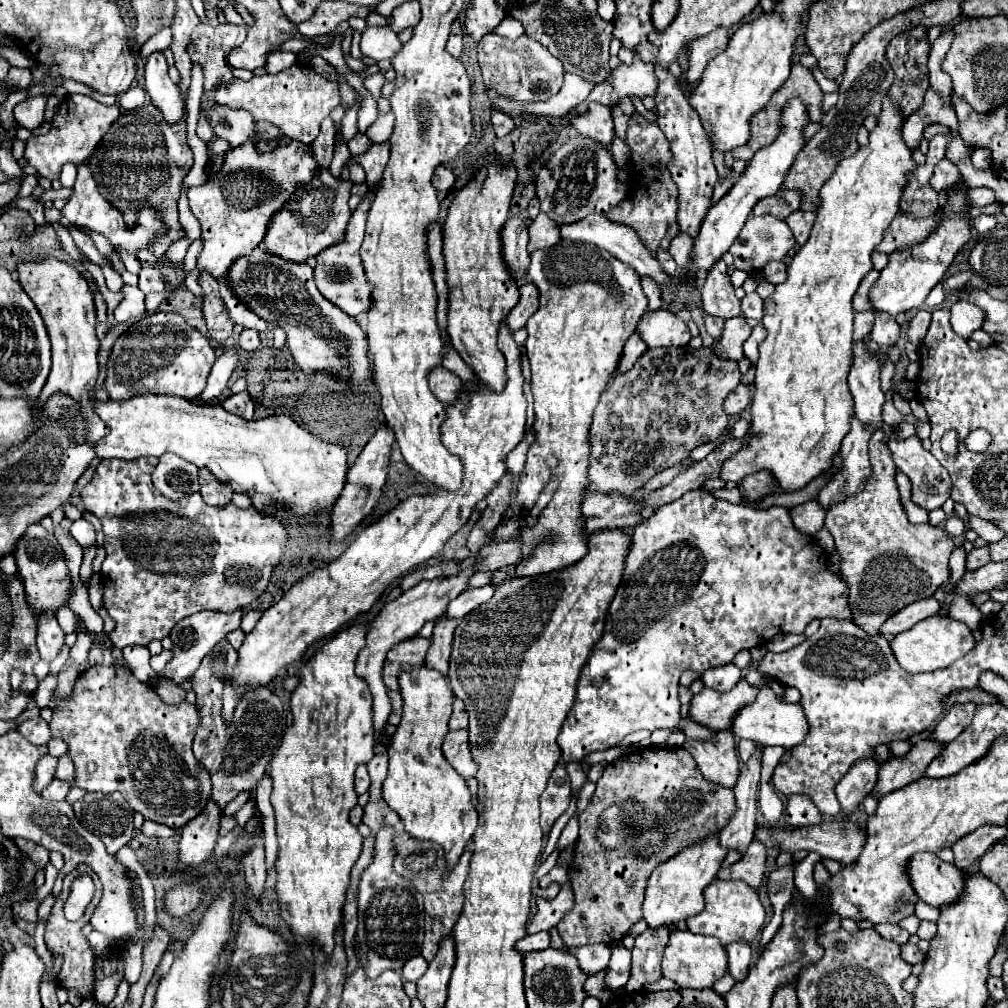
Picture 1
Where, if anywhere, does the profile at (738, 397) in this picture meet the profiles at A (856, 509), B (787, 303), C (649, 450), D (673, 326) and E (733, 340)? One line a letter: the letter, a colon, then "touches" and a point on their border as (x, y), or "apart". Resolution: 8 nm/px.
A: apart
B: touches (750, 398)
C: touches (725, 399)
D: apart
E: apart

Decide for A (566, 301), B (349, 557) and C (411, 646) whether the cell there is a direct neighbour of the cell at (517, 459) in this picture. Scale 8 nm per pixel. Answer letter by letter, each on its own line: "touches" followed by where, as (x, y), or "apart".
A: touches (525, 455)
B: touches (511, 450)
C: apart

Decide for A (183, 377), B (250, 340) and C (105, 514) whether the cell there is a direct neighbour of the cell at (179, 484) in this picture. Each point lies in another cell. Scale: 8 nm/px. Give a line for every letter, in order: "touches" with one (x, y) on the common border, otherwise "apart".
A: apart
B: apart
C: touches (160, 492)

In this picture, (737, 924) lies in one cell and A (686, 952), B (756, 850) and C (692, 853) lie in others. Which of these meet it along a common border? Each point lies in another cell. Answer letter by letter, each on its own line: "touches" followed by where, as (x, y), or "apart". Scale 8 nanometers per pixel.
A: touches (707, 935)
B: touches (739, 880)
C: touches (703, 899)

